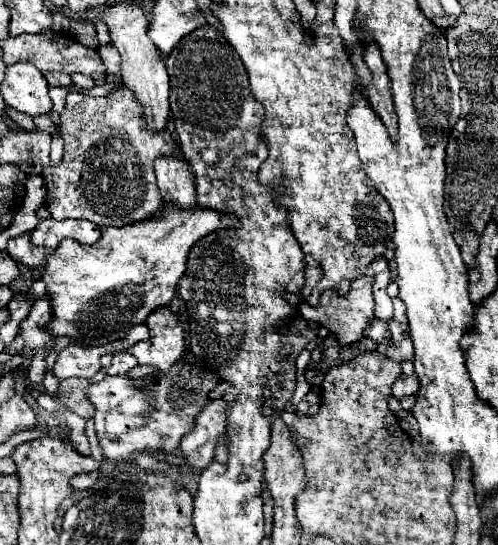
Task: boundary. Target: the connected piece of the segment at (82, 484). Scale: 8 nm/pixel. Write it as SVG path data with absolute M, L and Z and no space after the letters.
M91 472L91 474L77 474L71 478L71 488L73 490L85 490L91 488L99 478L99 472Z

